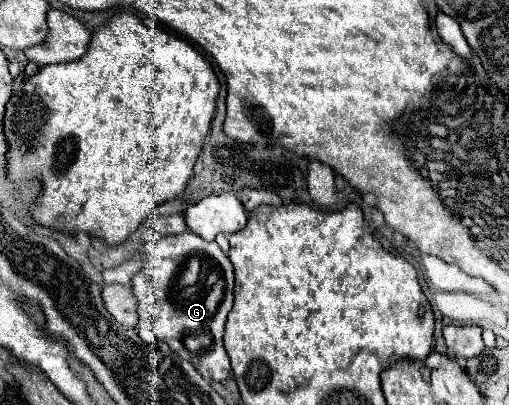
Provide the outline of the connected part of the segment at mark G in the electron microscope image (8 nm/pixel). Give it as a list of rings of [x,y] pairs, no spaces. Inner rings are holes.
[[[191,231],[159,239],[155,251],[143,259],[141,271],[133,275],[131,285],[139,301],[137,333],[145,343],[165,341],[181,359],[193,361],[195,369],[209,383],[223,383],[229,379],[231,365],[223,347],[223,329],[227,313],[233,307],[233,265],[215,241],[203,241]],[[187,259],[189,263],[199,263],[195,277],[187,275]],[[197,333],[207,333],[213,339],[205,355],[191,355],[185,349],[185,337]]]

